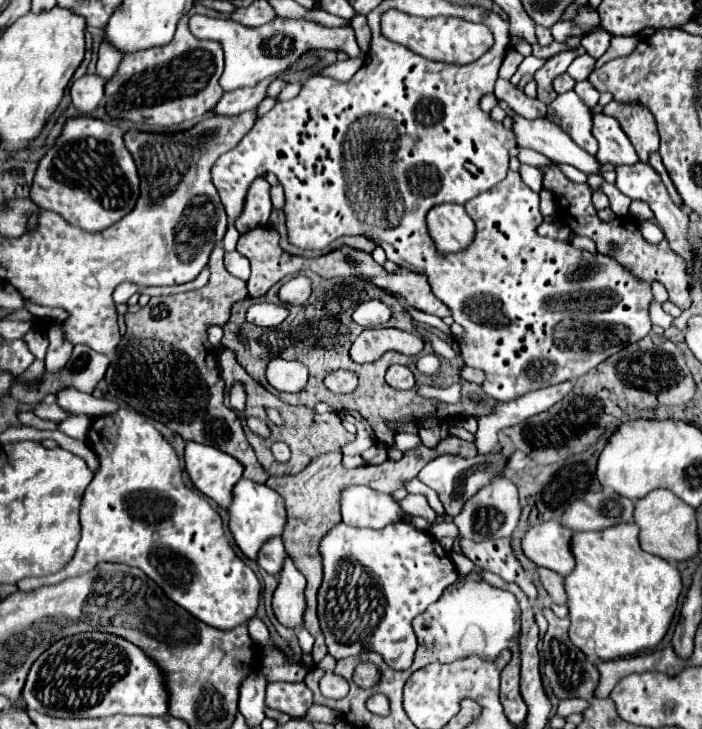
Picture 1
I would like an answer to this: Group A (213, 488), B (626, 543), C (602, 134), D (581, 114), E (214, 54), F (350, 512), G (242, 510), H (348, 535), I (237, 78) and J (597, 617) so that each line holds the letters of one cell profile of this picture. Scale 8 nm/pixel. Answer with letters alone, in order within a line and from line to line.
A
B J
C
D
E
F
G
H
I

